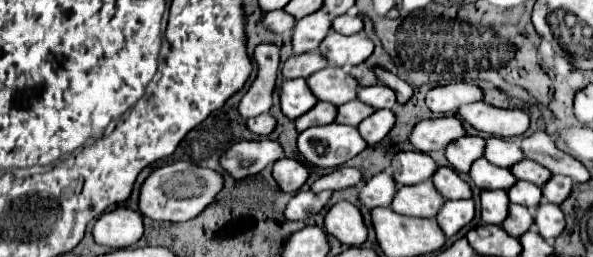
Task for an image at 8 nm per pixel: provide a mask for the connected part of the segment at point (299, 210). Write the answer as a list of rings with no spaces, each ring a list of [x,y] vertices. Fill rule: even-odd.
[[[326,190],[326,192],[320,192],[320,194],[314,194],[314,192],[298,192],[290,204],[286,206],[286,218],[288,220],[306,220],[308,216],[314,216],[318,214],[332,198],[332,192]]]

